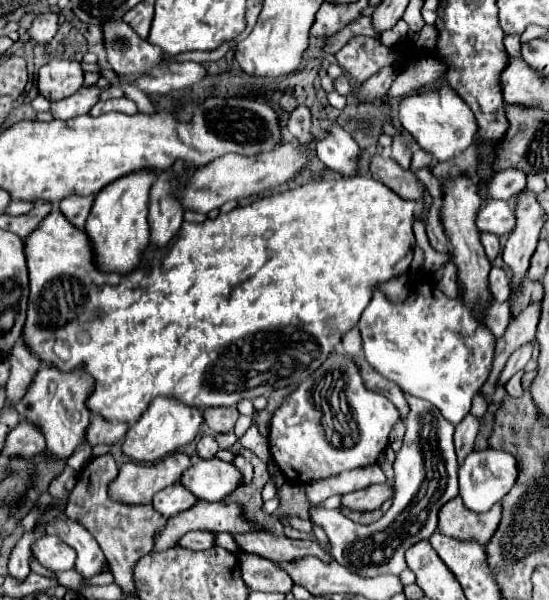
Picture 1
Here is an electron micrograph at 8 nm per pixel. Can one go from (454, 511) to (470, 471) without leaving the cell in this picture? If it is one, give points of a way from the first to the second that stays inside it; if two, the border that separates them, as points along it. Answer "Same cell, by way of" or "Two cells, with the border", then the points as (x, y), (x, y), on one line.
Two cells, with the border (458, 495), (461, 497), (465, 508), (476, 513), (488, 512), (493, 507), (493, 504), (500, 503)

